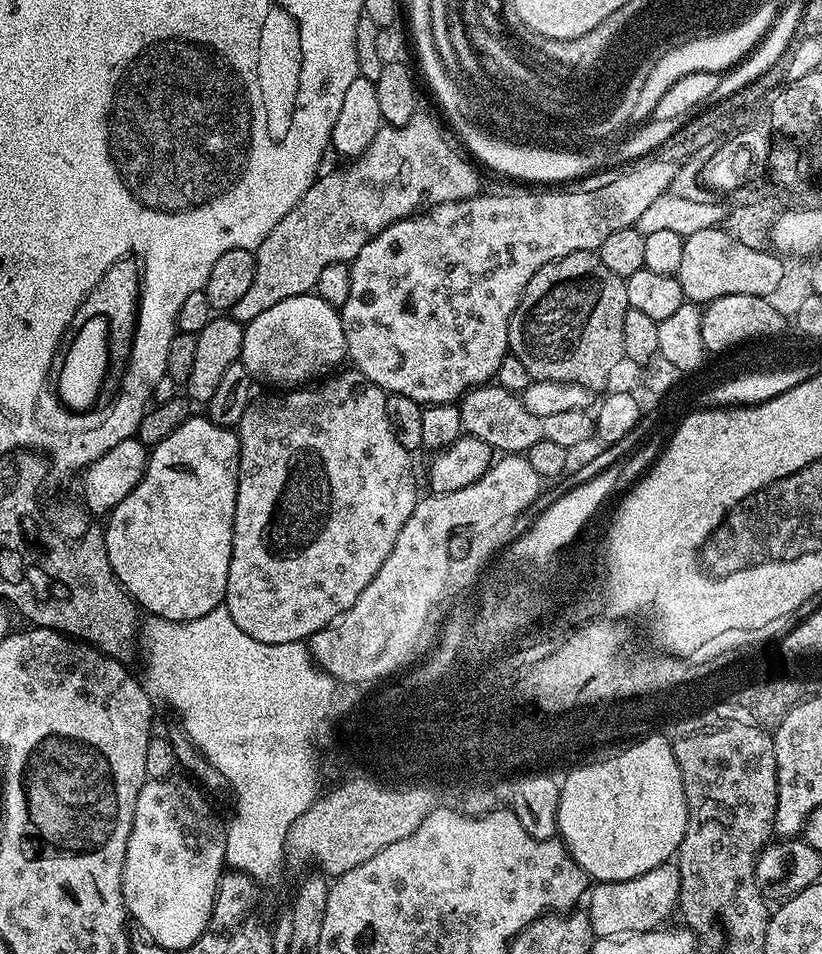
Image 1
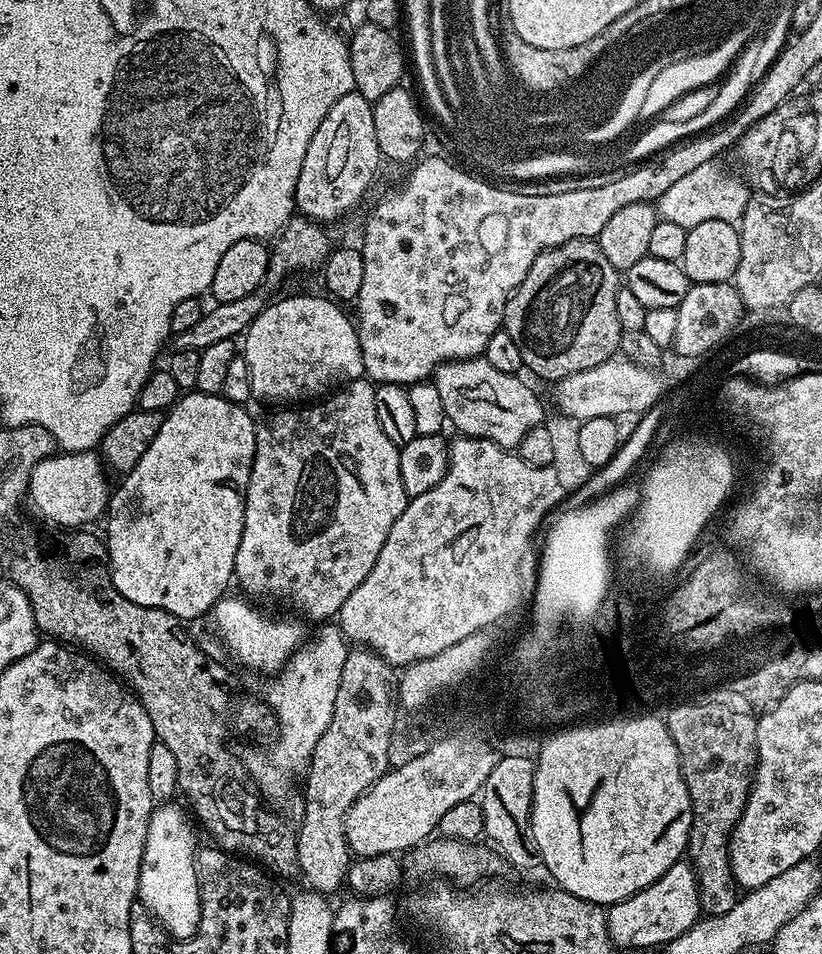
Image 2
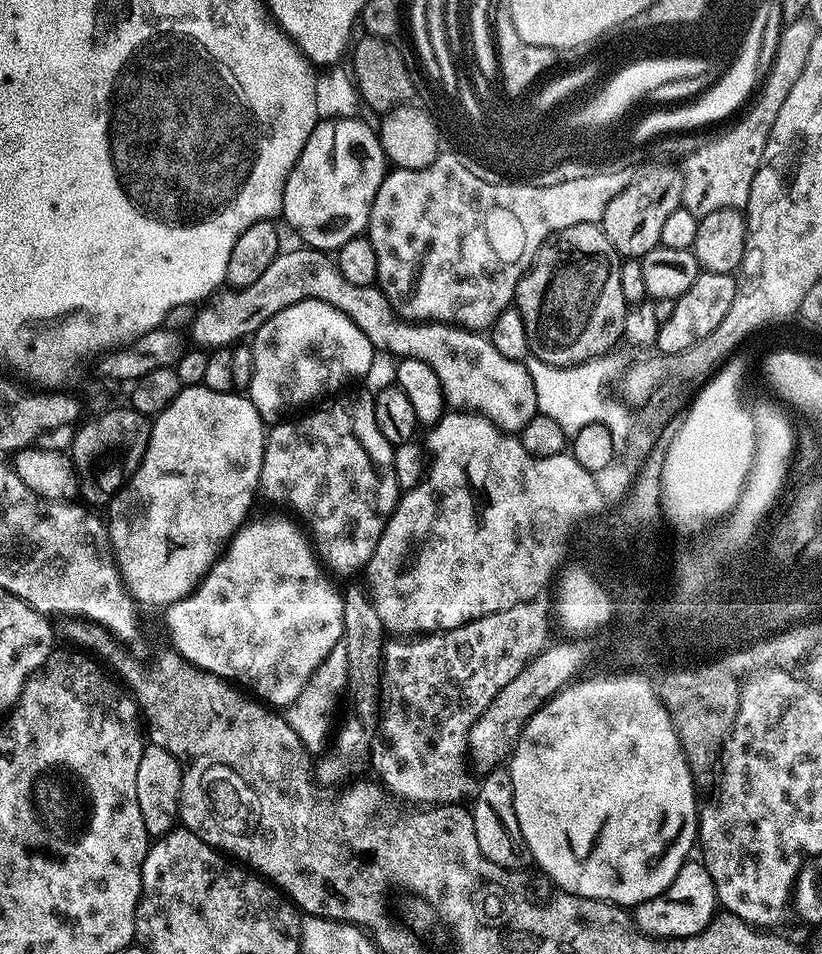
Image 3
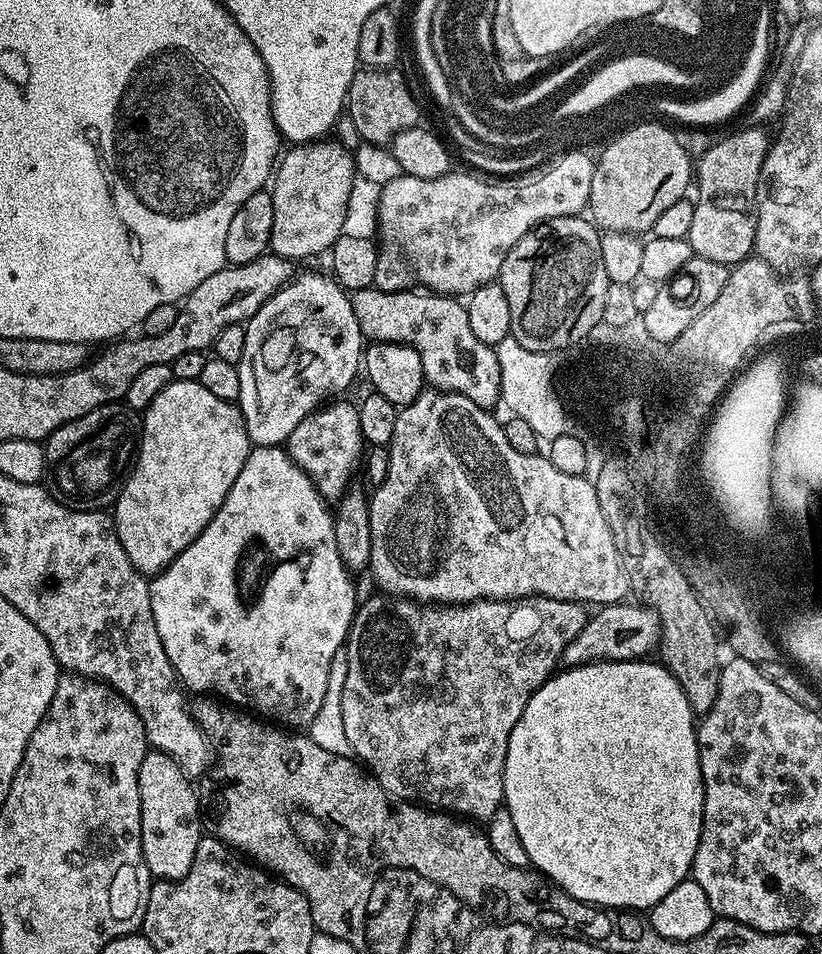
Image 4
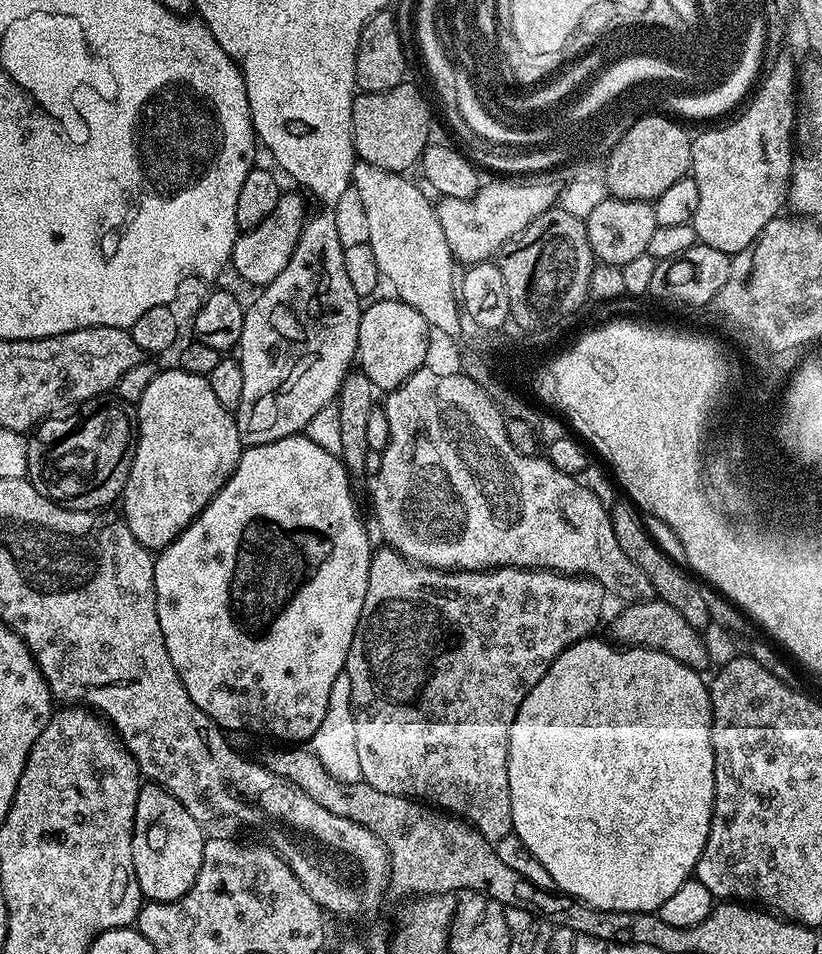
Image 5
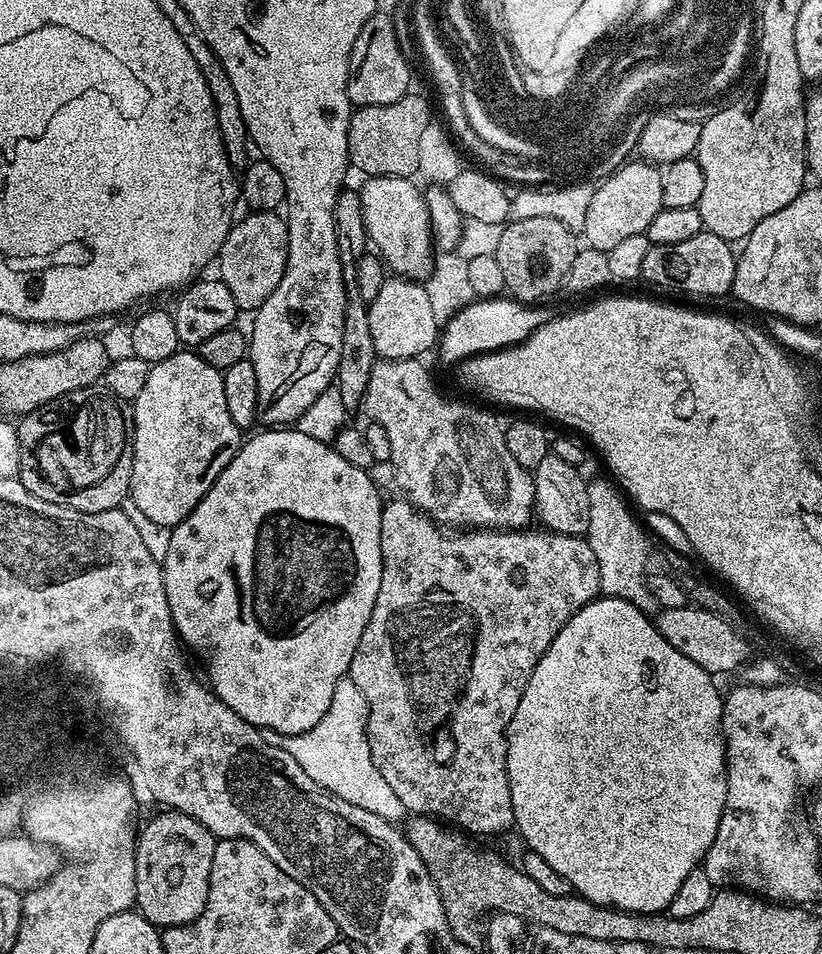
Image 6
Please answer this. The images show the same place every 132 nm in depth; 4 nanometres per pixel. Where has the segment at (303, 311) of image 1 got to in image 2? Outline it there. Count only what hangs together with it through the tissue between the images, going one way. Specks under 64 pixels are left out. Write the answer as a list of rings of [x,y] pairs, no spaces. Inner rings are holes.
[[[327,295],[288,296],[277,304],[269,303],[254,318],[252,325],[242,337],[242,355],[250,370],[250,386],[258,401],[269,400],[272,406],[296,406],[301,402],[312,402],[352,380],[365,375],[360,339],[355,323],[343,312],[341,305]]]

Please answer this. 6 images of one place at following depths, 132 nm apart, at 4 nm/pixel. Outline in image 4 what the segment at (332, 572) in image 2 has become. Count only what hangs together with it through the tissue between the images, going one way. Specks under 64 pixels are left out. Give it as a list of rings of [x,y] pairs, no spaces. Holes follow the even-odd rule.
[[[344,398],[325,403],[294,426],[294,434],[290,434],[286,442],[286,451],[288,457],[316,483],[316,489],[325,500],[339,501],[353,483],[352,475],[359,464],[361,467],[366,452],[359,407],[355,403],[347,404]]]

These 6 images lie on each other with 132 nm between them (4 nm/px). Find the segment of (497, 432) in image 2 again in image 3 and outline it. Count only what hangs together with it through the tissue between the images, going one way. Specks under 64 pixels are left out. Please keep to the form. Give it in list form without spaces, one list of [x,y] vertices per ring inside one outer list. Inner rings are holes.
[[[307,246],[295,247],[289,252],[288,249],[281,251],[248,286],[229,287],[228,292],[220,290],[208,296],[195,309],[190,321],[192,344],[204,350],[235,345],[255,334],[267,320],[278,314],[278,310],[286,310],[286,306],[294,306],[303,300],[317,300],[334,306],[334,310],[342,310],[342,314],[370,338],[377,353],[393,352],[396,358],[429,364],[442,386],[444,403],[449,409],[471,410],[509,434],[519,434],[536,416],[533,374],[523,368],[525,365],[521,361],[498,354],[487,335],[445,322],[405,320],[393,312],[391,302],[379,287],[354,286],[354,282],[346,282],[329,253]]]

